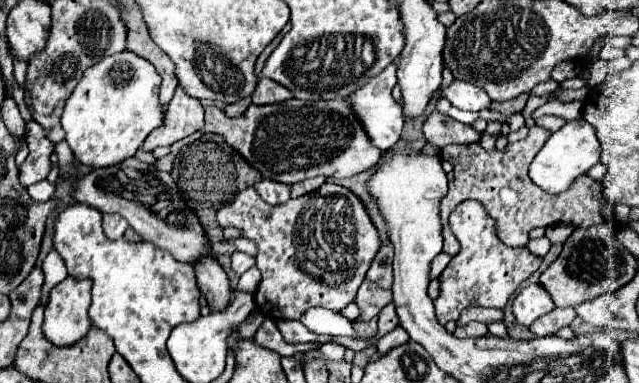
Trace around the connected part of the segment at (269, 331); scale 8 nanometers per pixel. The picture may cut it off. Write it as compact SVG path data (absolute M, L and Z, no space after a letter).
M269 318L263 322L261 330L257 330L257 334L253 336L253 340L255 340L257 344L265 346L265 348L275 350L275 352L281 354L281 356L293 356L293 354L297 354L297 352L309 352L309 350L313 350L313 344L299 344L299 346L287 344L287 342L283 340L281 332L277 330L275 322L269 320Z

